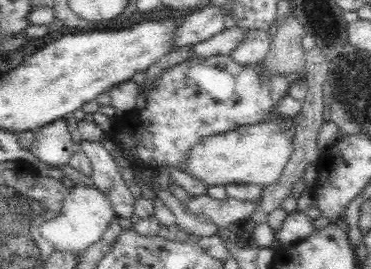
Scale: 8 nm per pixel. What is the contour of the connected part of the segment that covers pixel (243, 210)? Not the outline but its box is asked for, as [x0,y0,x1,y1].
[186,194,261,228]

